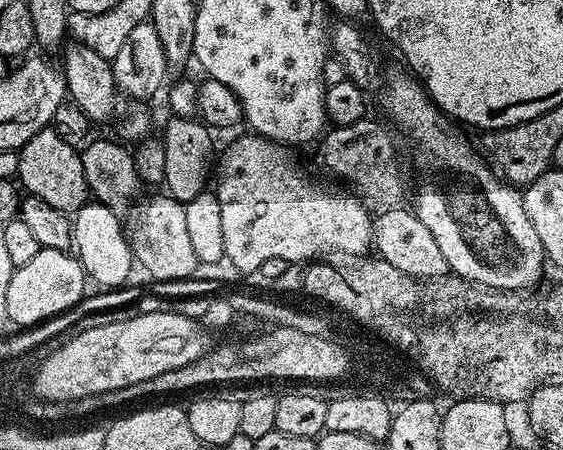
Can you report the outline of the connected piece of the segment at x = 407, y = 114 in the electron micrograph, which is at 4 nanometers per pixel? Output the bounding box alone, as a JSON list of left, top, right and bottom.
[381,73,547,290]

